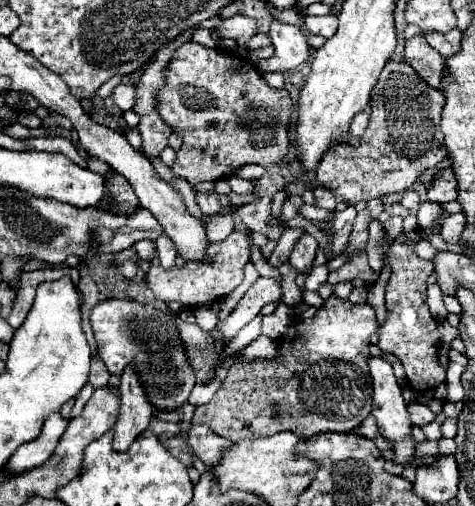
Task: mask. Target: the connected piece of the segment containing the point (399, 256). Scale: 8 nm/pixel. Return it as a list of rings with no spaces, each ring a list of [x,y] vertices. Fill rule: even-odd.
[[[390,246],[388,264],[392,274],[386,282],[386,322],[382,324],[378,346],[382,352],[392,352],[402,360],[408,384],[416,392],[428,392],[446,380],[446,370],[436,364],[440,346],[438,320],[430,314],[426,304],[426,278],[432,274],[434,266],[408,252],[404,246]]]

